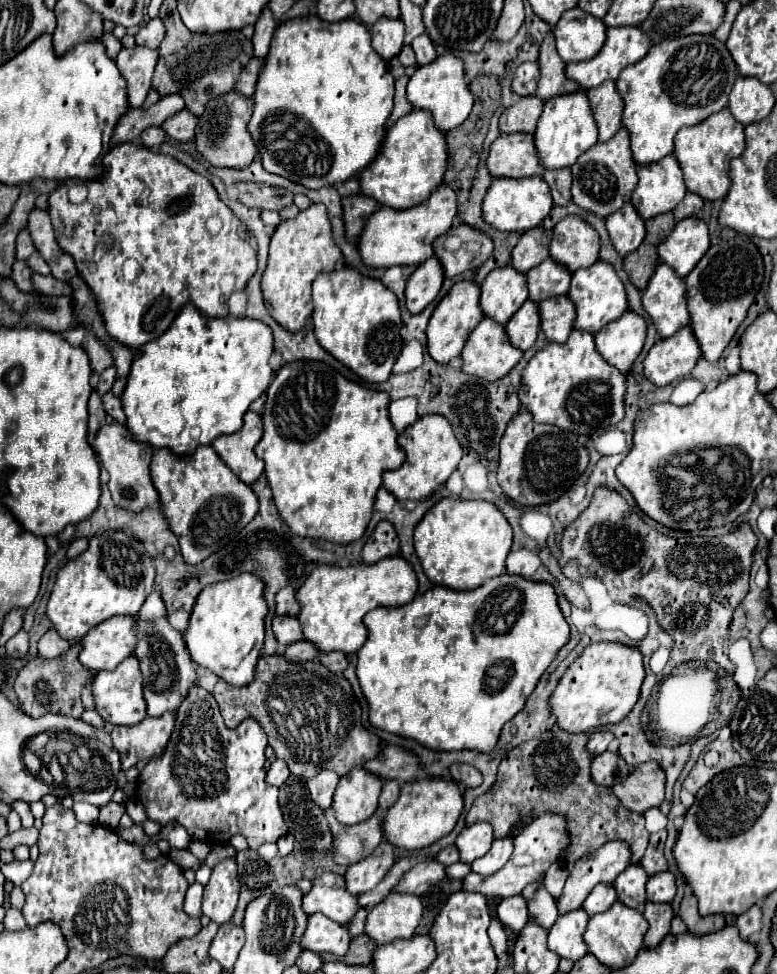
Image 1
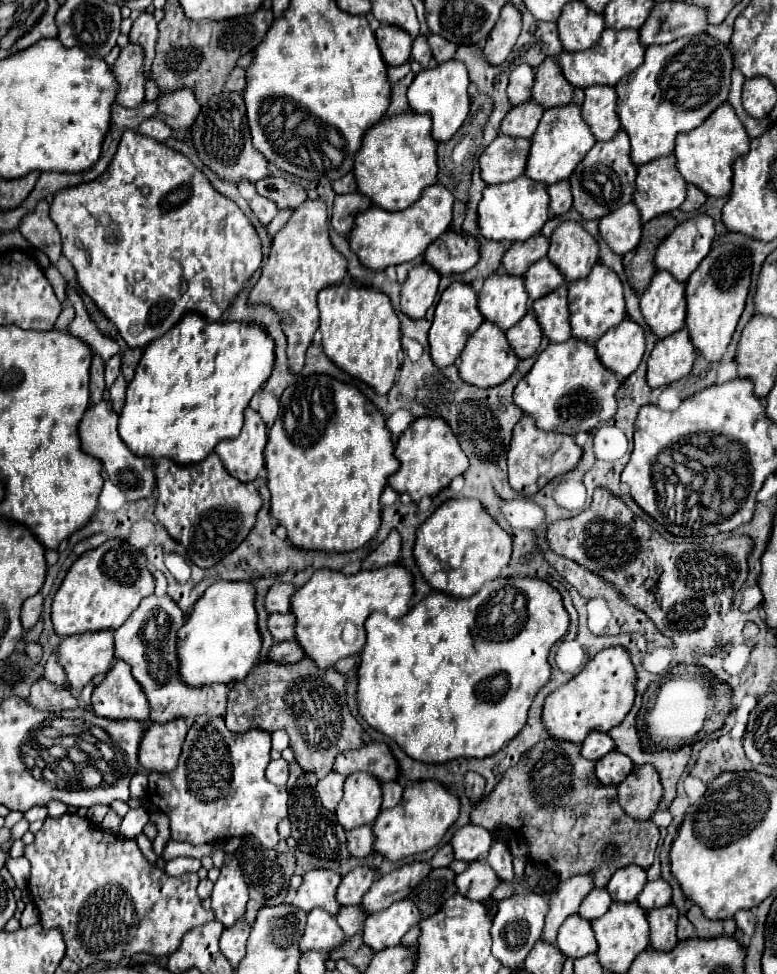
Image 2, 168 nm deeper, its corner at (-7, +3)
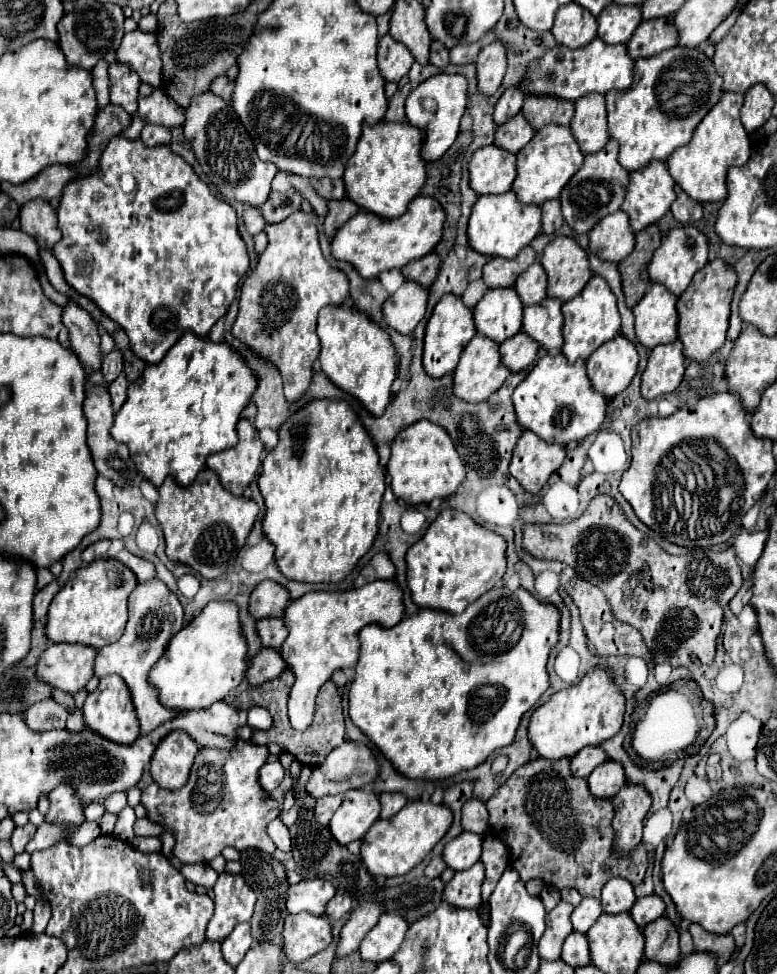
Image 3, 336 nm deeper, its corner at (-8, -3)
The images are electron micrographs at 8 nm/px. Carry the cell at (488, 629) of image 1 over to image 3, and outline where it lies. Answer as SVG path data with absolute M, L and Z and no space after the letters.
M496 587L486 591L482 597L478 597L472 605L468 605L462 613L452 615L452 613L442 613L442 611L428 611L420 609L416 615L402 619L396 627L382 629L378 625L366 625L360 633L360 661L356 665L354 681L348 691L348 703L350 703L350 719L352 723L380 749L380 753L392 763L392 767L402 773L404 777L410 779L430 779L430 781L440 781L456 775L462 769L474 769L482 765L494 749L508 747L514 741L516 729L520 725L522 715L542 697L542 693L548 689L548 673L546 673L546 661L550 649L558 643L558 623L560 623L560 613L554 605L544 605L540 603L534 595L530 595L526 589L516 589L510 591L508 587Z

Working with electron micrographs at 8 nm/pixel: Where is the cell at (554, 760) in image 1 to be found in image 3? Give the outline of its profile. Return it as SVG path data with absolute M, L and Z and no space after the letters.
M536 759L522 765L500 789L496 789L486 801L486 807L490 825L498 829L496 837L510 847L510 865L524 883L542 879L556 889L576 889L582 897L600 897L600 889L612 877L628 879L632 885L644 879L648 867L644 845L622 859L612 853L612 801L594 797L588 791L586 779L578 779L570 773L568 759Z

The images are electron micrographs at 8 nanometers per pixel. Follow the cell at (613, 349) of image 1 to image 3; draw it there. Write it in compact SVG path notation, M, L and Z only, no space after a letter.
M616 335L592 353L586 361L586 369L594 391L602 393L606 399L612 399L630 385L638 371L636 347L626 341L626 337Z

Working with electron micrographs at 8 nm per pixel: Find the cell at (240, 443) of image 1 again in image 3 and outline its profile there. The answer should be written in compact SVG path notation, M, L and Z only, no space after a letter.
M240 419L236 431L240 439L238 445L208 457L206 467L218 475L224 489L228 489L232 495L242 495L260 471L264 443L248 419Z

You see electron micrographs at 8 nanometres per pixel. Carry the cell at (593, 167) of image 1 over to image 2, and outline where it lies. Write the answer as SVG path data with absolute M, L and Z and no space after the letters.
M619 129L611 141L597 143L589 151L589 155L585 155L581 167L577 167L577 171L573 171L573 175L569 177L573 189L573 207L585 219L601 219L603 215L633 201L635 177L637 177L637 167L631 161L629 137L623 129Z

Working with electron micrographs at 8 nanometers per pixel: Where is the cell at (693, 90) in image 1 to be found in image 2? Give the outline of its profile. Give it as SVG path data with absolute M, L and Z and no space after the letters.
M709 33L647 47L645 63L615 85L617 115L631 139L631 159L635 165L673 153L677 133L699 127L727 101L733 69L731 61L729 47Z

